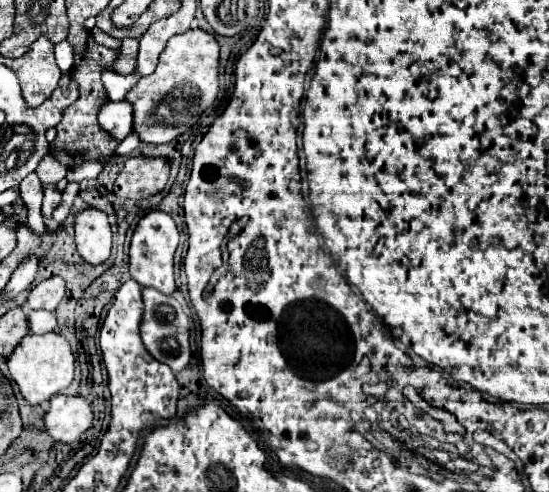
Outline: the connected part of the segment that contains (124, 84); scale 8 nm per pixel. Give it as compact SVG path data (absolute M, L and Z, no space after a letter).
M106 69L106 73L102 75L102 81L104 81L108 101L122 101L126 97L126 93L138 83L138 79L140 79L138 73L132 73L130 77L122 77L122 75Z

